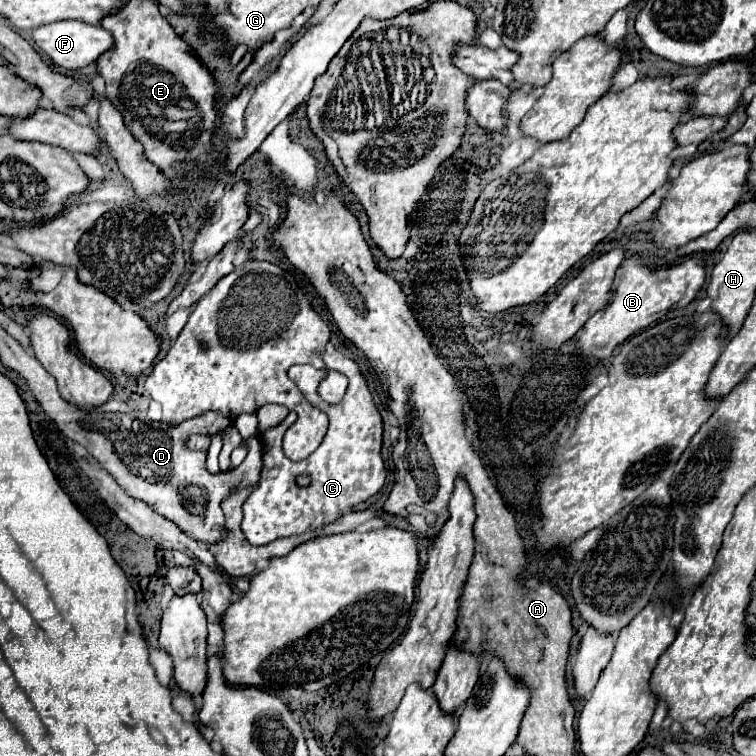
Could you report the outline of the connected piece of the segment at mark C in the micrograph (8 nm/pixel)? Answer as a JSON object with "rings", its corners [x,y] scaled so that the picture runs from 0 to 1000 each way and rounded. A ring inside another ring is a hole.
{"rings":[[[450,462],[427,466],[425,470],[435,489],[454,493],[462,501],[462,512],[451,533],[435,536],[419,520],[422,507],[429,501],[431,489],[421,489],[411,483],[389,483],[382,487],[381,497],[405,528],[414,536],[425,538],[435,552],[435,570],[425,586],[425,591],[411,599],[401,610],[385,610],[372,597],[372,583],[377,570],[393,556],[386,544],[380,554],[366,562],[366,567],[356,567],[345,578],[348,586],[348,623],[343,644],[332,652],[332,657],[321,668],[321,705],[335,721],[353,721],[361,713],[382,710],[393,705],[403,705],[409,700],[425,700],[433,692],[440,692],[451,684],[451,679],[462,676],[472,665],[493,657],[509,639],[509,618],[504,607],[504,573],[507,560],[504,549],[493,533],[491,517],[485,515],[485,501],[470,485],[470,478],[454,472]],[[393,628],[409,628],[411,642],[406,647],[393,644]]]}

